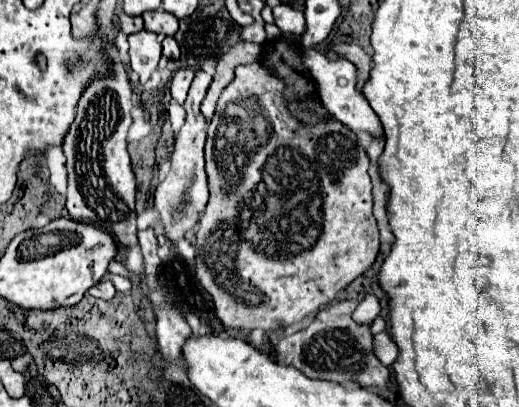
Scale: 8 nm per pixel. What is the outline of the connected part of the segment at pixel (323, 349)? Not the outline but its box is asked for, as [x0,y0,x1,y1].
[275,294,389,388]

